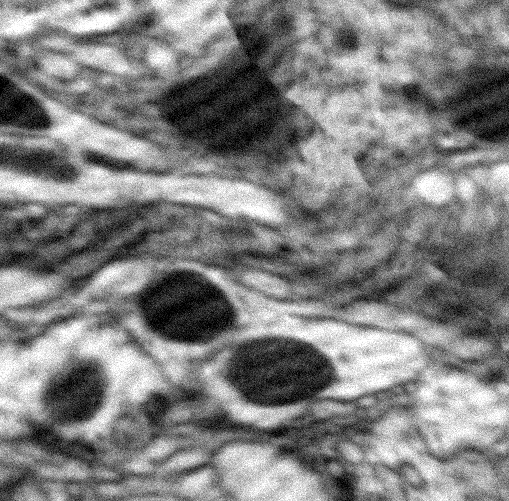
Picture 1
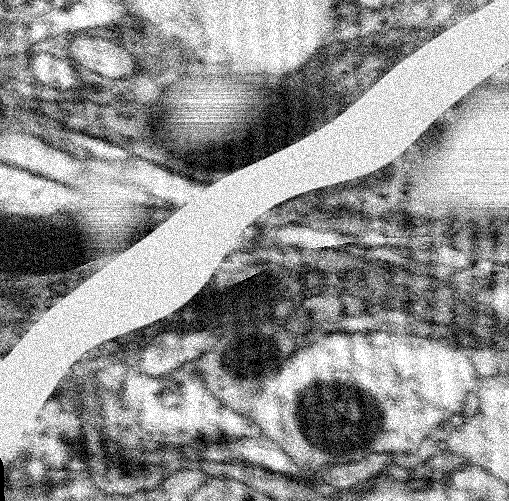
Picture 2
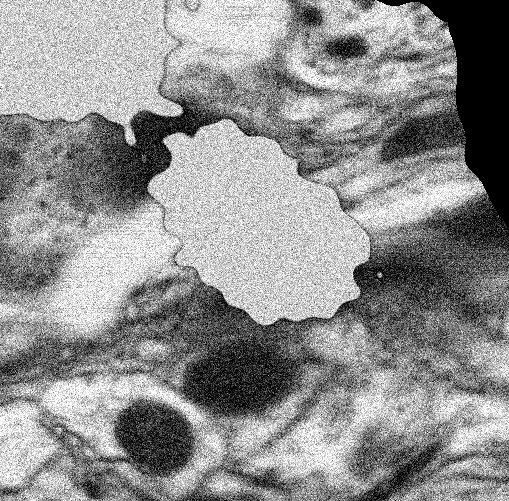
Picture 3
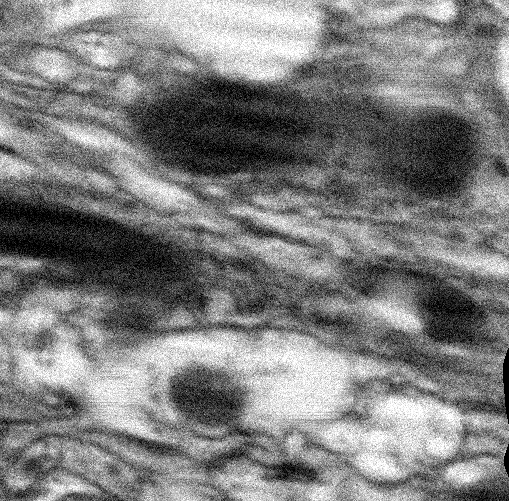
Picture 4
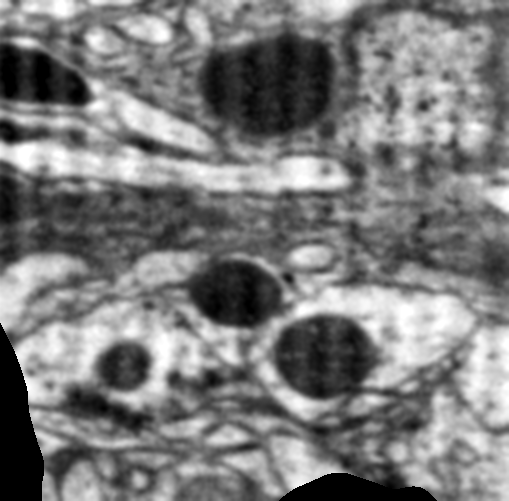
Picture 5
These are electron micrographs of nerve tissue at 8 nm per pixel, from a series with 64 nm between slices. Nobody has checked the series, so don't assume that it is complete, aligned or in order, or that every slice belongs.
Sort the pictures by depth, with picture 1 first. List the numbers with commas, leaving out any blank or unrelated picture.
1, 5, 3, 2, 4

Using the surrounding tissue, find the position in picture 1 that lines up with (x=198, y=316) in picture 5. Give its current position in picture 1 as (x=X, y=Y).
(x=148, y=331)

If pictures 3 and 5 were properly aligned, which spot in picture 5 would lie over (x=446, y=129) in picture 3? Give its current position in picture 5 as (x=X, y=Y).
(x=20, y=78)

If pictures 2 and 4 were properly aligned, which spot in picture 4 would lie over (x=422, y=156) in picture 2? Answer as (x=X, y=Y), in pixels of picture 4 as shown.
(x=361, y=128)

